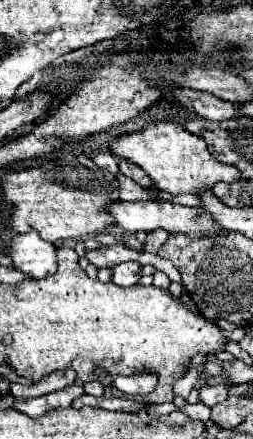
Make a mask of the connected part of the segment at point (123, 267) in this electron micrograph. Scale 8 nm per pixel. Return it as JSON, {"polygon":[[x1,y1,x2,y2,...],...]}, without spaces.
{"polygon":[[127,261,113,267,113,283,119,287,137,285,139,279,141,279,141,263,137,261]]}

